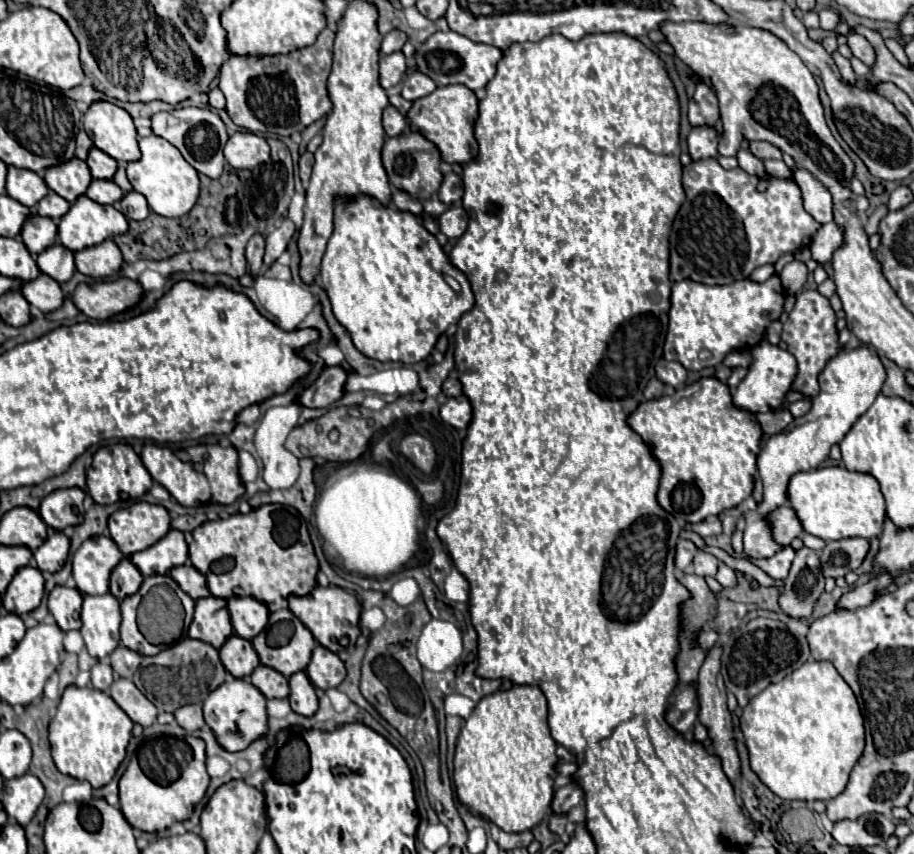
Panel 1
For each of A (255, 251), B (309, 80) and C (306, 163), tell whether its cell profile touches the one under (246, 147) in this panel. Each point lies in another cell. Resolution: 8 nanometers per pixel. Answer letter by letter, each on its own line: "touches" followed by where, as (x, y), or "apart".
A: apart
B: touches (249, 131)
C: apart

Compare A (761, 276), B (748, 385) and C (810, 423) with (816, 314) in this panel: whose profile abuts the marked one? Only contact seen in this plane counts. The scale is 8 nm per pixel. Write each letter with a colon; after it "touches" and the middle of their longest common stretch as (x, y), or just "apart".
A: apart
B: touches (796, 368)
C: touches (820, 372)

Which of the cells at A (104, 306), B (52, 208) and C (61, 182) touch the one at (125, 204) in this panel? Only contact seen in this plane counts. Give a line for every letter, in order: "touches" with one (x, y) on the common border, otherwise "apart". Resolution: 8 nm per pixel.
A: apart
B: apart
C: apart

